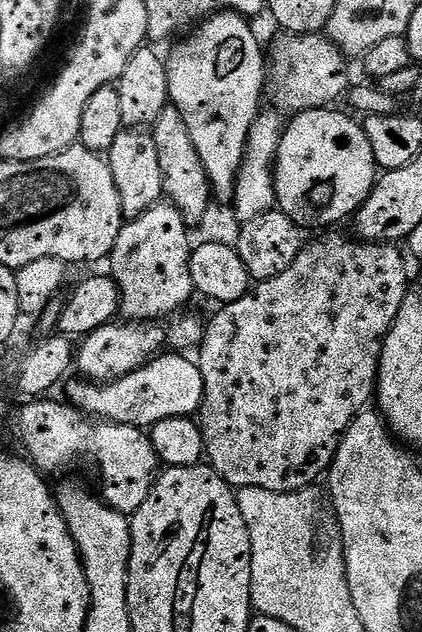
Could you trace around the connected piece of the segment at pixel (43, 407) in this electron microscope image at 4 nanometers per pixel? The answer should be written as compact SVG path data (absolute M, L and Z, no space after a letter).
M34 399L18 413L18 441L23 445L25 456L38 472L43 475L62 473L73 467L77 461L91 461L98 468L98 477L102 480L100 496L111 509L117 513L133 515L140 511L141 504L148 497L160 472L160 462L156 455L156 447L152 447L150 434L145 428L136 425L118 425L115 421L105 419L97 423L90 414L82 412L75 405L62 401L46 401L50 399Z

